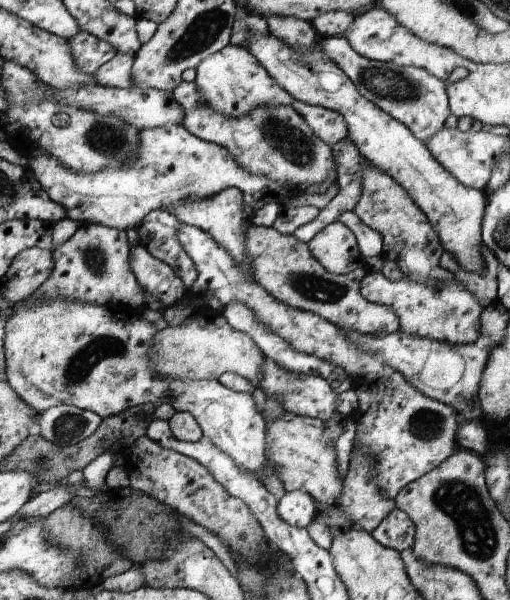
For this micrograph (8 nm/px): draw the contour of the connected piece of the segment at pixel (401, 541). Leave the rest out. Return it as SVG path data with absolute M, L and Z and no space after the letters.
M395 508L371 533L379 544L401 552L414 545L416 526L406 512Z

